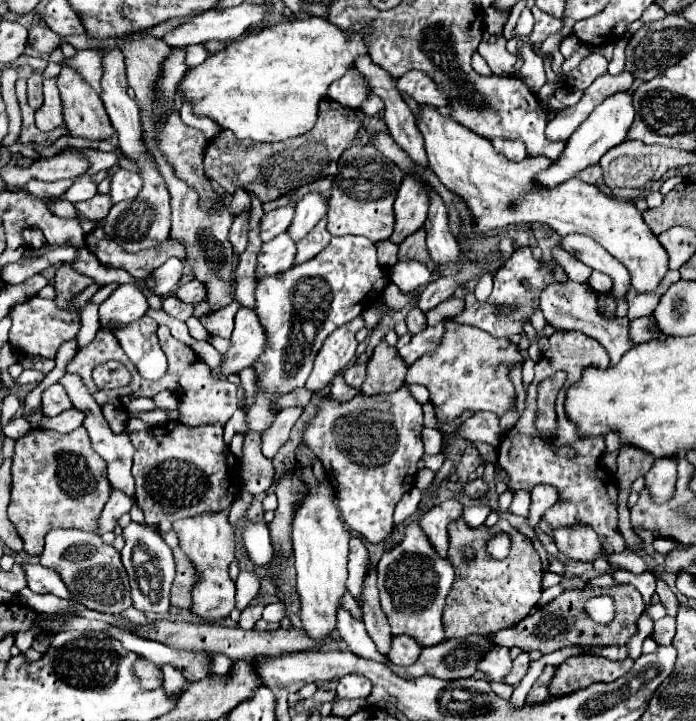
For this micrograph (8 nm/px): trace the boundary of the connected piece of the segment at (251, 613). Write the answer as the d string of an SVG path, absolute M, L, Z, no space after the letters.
M259 602L259 606L255 606L255 608L247 608L245 612L241 612L241 618L239 618L237 626L243 628L243 630L253 628L255 622L261 618L261 612L263 612L263 604L261 604L261 602Z

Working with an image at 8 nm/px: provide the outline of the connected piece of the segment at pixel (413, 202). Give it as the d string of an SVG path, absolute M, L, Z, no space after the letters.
M405 176L397 192L397 200L393 204L395 230L389 240L393 240L393 244L401 244L405 236L417 232L417 228L421 228L427 218L427 210L429 210L429 196L423 192L417 180Z

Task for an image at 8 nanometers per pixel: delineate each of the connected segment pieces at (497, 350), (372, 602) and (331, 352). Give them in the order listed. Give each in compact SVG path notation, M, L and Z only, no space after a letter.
M449 322L443 342L435 354L427 354L409 366L405 382L423 384L429 390L429 402L435 406L437 422L453 422L465 410L493 412L499 418L513 408L517 398L515 386L509 378L511 368L519 366L519 346L509 338L493 338L475 326Z
M369 570L369 576L365 578L365 584L363 584L363 624L371 640L377 644L377 650L383 656L387 656L391 648L391 630L379 606L379 590L375 582L377 582L377 574L375 570Z
M357 316L353 322L349 322L343 328L337 328L327 336L325 344L321 346L315 358L313 372L305 384L307 390L311 392L323 390L325 386L331 384L331 380L339 370L343 370L351 360L355 360L355 350L357 350L355 332L361 328L363 328L363 318Z

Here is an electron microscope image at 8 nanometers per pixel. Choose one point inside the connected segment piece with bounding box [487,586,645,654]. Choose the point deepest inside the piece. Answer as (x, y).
(563, 622)

